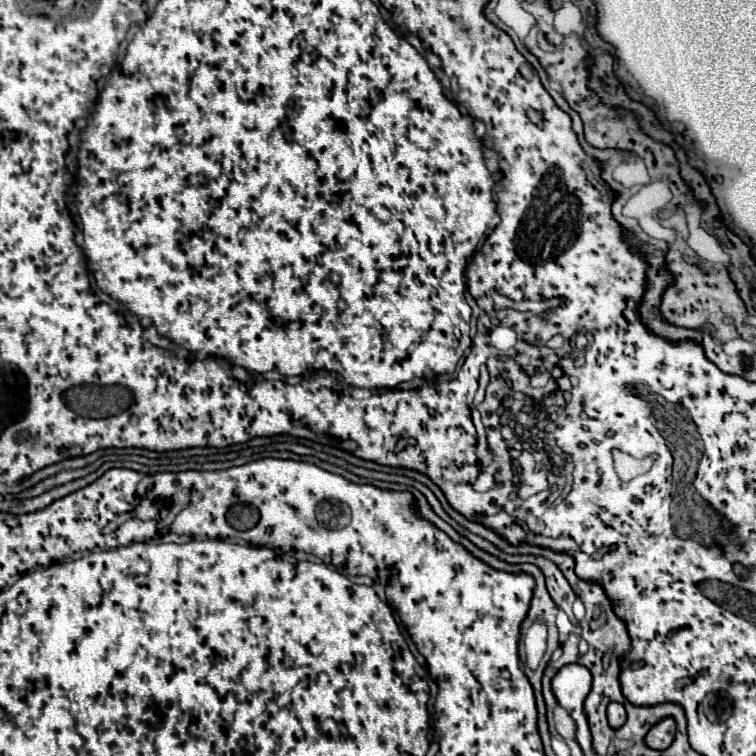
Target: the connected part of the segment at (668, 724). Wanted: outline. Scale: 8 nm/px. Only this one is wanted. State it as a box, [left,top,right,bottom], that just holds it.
[646,718,674,750]

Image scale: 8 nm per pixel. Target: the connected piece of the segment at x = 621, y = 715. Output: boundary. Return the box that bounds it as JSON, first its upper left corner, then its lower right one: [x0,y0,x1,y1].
[606,702,626,730]

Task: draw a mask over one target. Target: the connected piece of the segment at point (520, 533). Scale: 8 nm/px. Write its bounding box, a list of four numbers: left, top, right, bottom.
[504,524,526,544]

